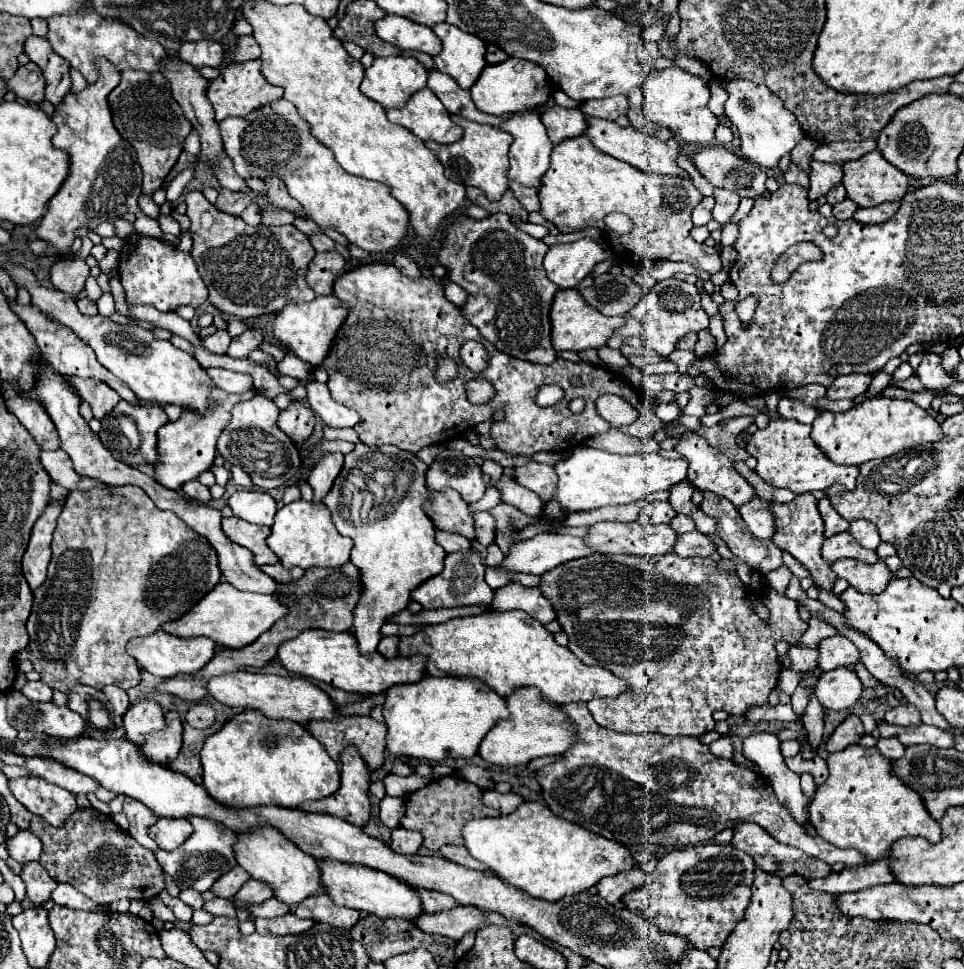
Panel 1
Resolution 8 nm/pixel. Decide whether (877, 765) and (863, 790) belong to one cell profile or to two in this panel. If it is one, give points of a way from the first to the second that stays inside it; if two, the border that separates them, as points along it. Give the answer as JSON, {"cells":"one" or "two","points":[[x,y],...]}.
{"cells":"one","points":[[866,775]]}

